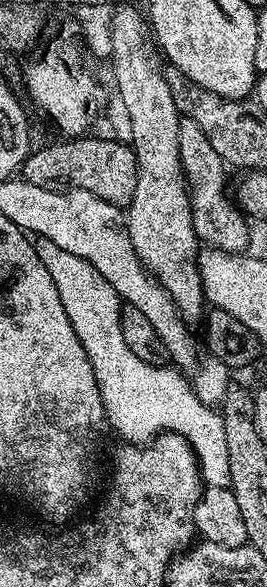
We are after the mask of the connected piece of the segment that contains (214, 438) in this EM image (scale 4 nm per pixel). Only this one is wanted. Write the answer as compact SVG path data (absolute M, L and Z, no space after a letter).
M39 239L37 250L41 257L41 265L49 269L49 277L53 277L53 285L57 285L57 293L61 293L61 305L65 305L65 313L69 313L69 325L73 325L73 333L77 333L77 341L85 349L89 361L93 365L93 373L97 377L97 385L101 389L103 408L107 410L107 425L123 438L127 445L146 445L157 435L174 433L185 439L199 463L199 473L208 487L226 487L229 484L229 448L225 442L225 425L222 414L214 406L202 403L195 396L195 390L186 375L171 365L156 365L141 361L129 345L125 345L125 337L121 337L121 300L119 294L81 257L73 257L73 253L65 253L61 245L53 245L53 241Z

